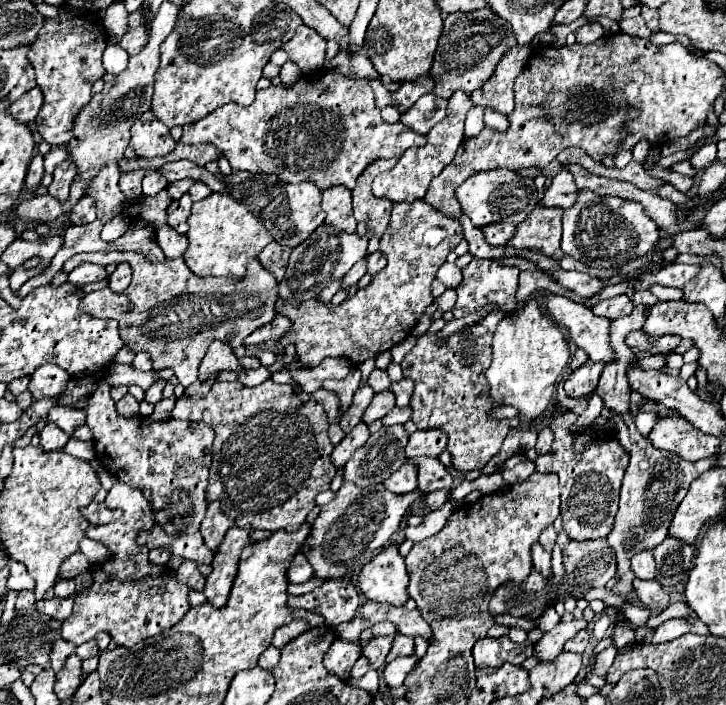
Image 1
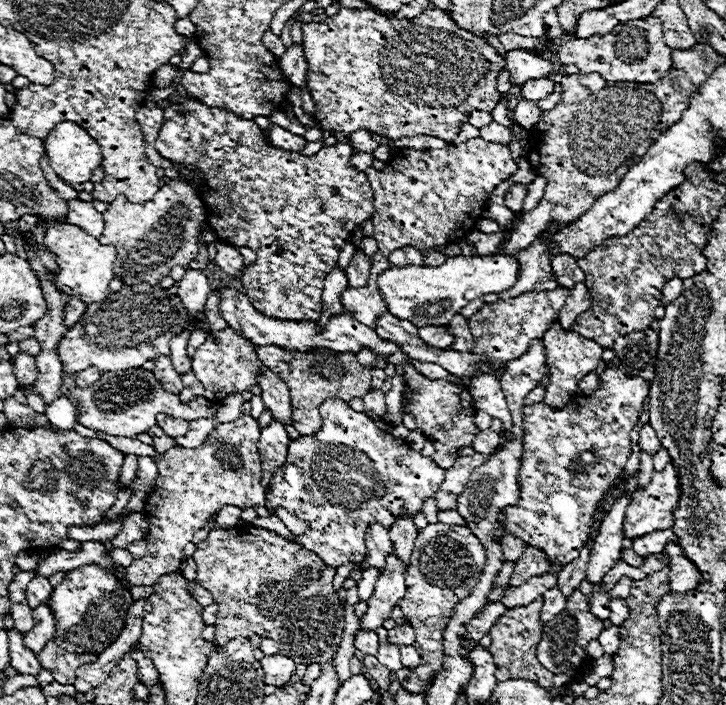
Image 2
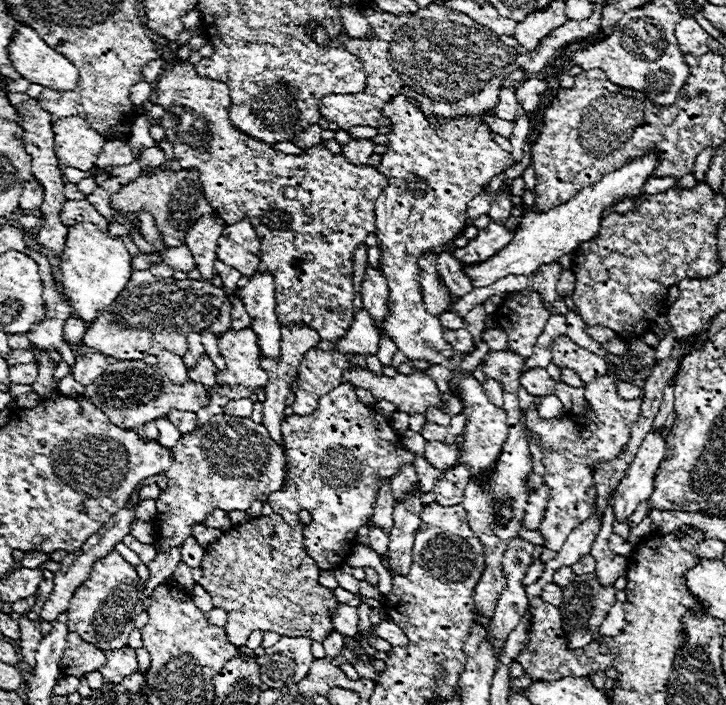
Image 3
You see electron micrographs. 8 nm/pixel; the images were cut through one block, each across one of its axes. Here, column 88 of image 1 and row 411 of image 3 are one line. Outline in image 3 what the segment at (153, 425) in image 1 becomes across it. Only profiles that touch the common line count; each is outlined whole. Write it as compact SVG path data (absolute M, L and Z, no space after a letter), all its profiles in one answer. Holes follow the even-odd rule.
M350 370L350 372L344 372L344 380L346 380L348 384L356 386L356 388L360 386L360 388L370 390L376 400L392 402L392 404L396 406L396 410L406 412L408 416L414 416L414 414L424 414L424 416L426 416L428 408L432 408L432 406L438 408L440 402L442 402L442 394L440 394L436 382L434 382L428 374L424 374L424 372L420 372L420 370L414 370L414 372L408 374L408 376L398 374L396 378L388 378L388 376L376 378L376 376L372 376L372 372L368 372L368 370Z

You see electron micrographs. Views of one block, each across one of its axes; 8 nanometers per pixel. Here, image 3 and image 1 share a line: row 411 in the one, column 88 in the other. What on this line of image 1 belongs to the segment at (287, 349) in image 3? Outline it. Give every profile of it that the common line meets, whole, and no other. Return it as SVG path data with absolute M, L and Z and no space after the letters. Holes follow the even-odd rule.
M80 264L68 274L70 284L92 284L104 278L106 278L106 270L104 266L98 266L98 264Z

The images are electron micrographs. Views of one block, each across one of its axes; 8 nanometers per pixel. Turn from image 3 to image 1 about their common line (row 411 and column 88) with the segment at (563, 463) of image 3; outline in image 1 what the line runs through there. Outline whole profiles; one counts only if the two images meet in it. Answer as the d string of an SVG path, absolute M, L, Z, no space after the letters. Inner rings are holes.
M120 480L108 490L104 504L111 509L121 509L124 514L112 524L92 526L86 530L86 536L98 540L110 548L114 554L108 562L96 564L94 582L84 592L74 598L74 612L62 624L62 638L80 646L82 642L94 638L98 632L106 632L118 646L132 648L136 642L160 634L166 628L172 628L188 612L188 584L180 584L174 572L168 566L148 564L148 548L136 544L136 532L146 530L154 524L150 502L140 488L130 488Z

